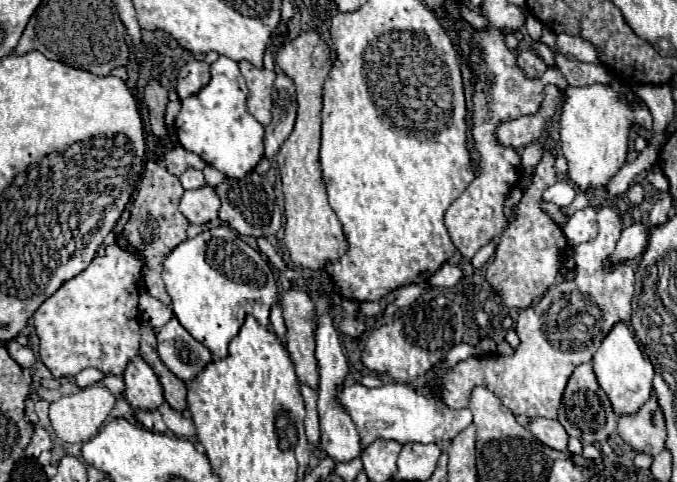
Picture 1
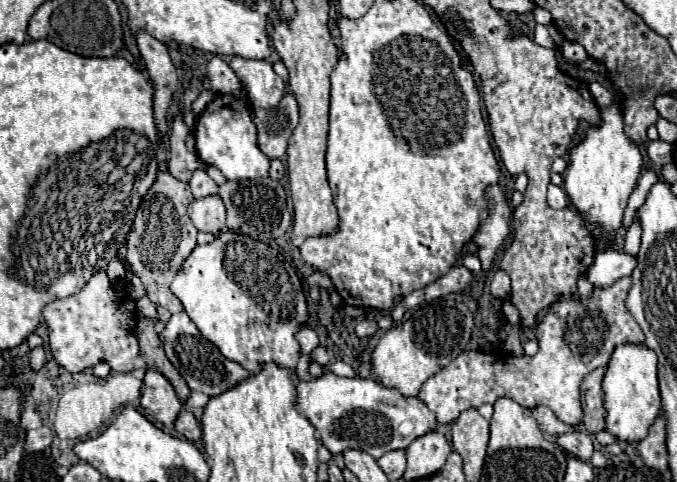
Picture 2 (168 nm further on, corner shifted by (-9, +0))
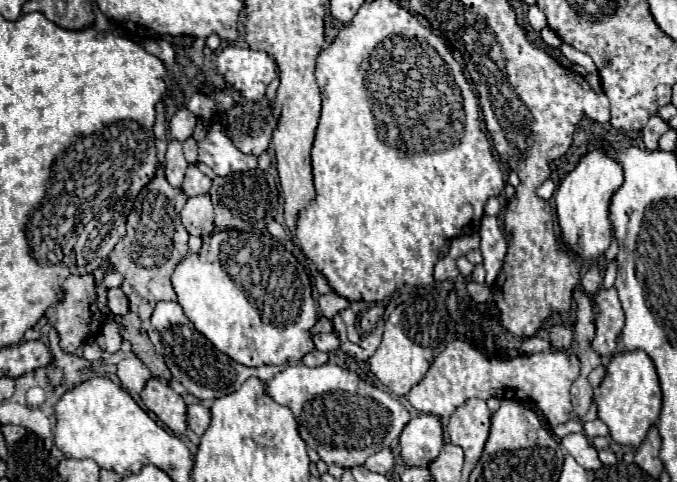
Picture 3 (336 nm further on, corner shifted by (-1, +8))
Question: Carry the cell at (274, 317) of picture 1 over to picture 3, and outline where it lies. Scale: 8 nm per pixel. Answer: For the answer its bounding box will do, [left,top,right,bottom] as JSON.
[313,333,340,352]

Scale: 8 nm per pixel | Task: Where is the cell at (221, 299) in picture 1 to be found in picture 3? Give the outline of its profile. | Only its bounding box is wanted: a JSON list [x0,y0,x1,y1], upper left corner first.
[172,230,318,366]

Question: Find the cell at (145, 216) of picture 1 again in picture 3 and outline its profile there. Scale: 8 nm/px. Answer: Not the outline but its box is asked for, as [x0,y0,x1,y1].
[110,174,188,322]

